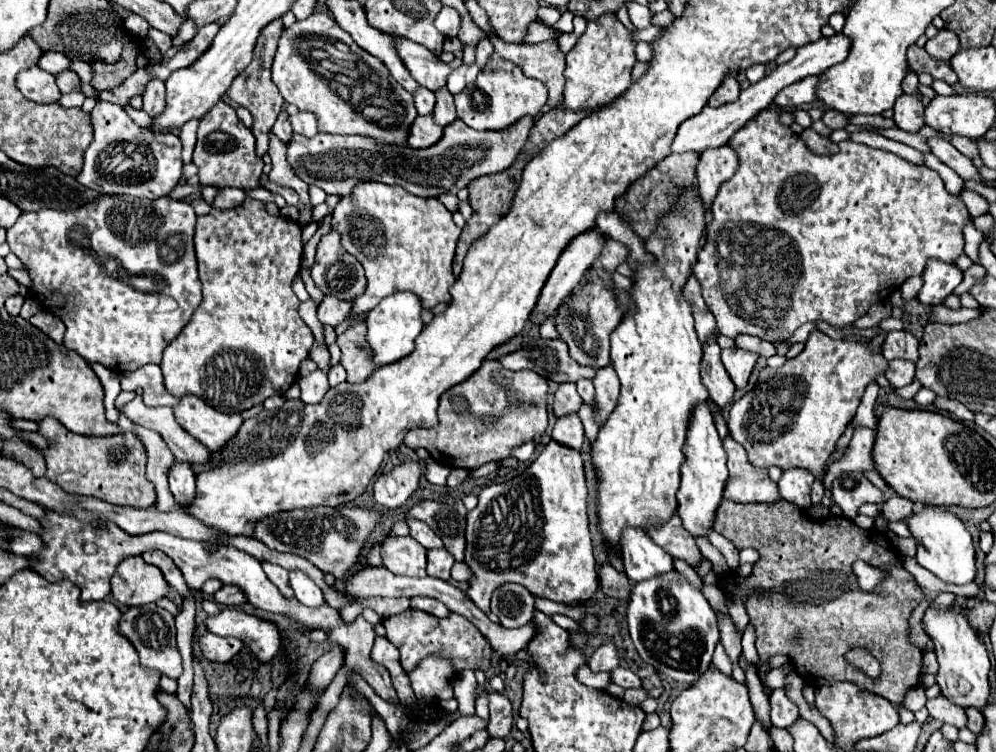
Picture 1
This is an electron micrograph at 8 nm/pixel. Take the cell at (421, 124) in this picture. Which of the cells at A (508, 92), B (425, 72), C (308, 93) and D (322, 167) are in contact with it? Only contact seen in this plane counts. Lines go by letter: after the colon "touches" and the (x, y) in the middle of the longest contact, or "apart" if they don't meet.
A: apart
B: apart
C: touches (409, 129)
D: touches (427, 146)

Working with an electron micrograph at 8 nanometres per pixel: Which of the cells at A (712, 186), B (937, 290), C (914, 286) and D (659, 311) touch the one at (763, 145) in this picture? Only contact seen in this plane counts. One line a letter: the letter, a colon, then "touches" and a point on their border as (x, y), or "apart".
A: touches (724, 182)
B: touches (939, 260)
C: touches (908, 278)
D: touches (699, 249)

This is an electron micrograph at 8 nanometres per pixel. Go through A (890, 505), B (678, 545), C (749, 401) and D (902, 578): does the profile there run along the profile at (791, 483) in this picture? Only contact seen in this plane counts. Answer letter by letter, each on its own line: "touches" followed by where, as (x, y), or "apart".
A: apart
B: apart
C: touches (802, 469)
D: touches (794, 504)

